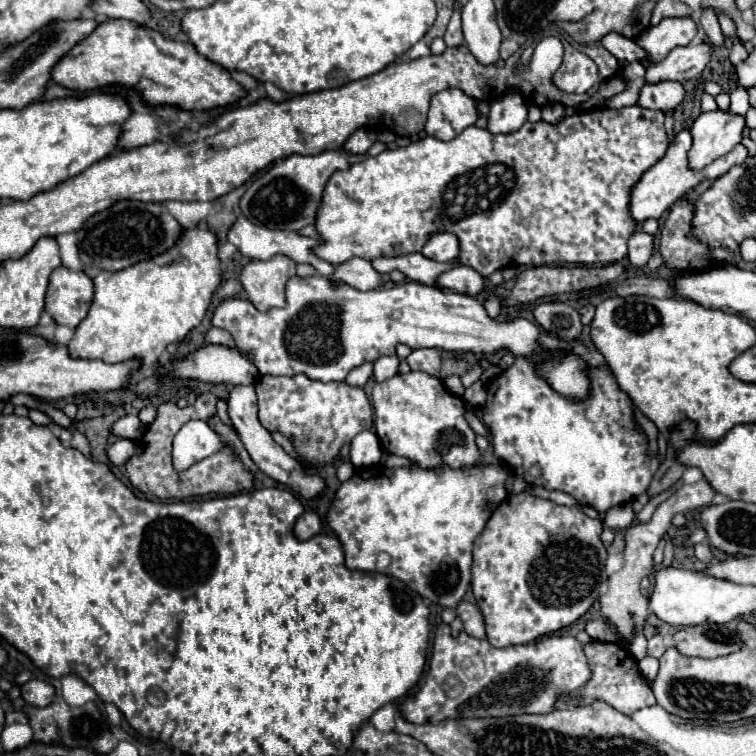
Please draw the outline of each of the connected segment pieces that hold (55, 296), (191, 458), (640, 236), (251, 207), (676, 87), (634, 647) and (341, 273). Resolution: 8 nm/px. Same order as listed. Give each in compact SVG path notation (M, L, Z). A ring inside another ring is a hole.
M59 266L53 270L47 298L45 298L45 312L49 312L57 324L77 328L77 324L87 316L91 302L93 302L93 280L85 272L81 272L81 270L75 272L65 266Z
M189 420L173 438L173 468L183 472L221 448L225 448L223 438L205 420Z
M643 230L635 232L629 240L629 262L633 266L645 266L653 254L653 246L655 246L655 238L651 234Z
M329 150L317 156L287 156L275 162L263 176L259 176L241 198L241 212L257 226L295 230L313 224L323 202L323 190L333 172L345 170L351 164L361 162L365 156L345 156L341 150Z
M661 80L661 84L643 86L639 106L651 110L669 110L675 108L683 100L683 96L683 84L677 84L677 80Z
M639 632L630 643L630 652L636 660L641 660L647 656L647 639L643 632Z
M355 256L353 260L335 266L335 272L329 280L333 284L347 284L357 290L373 290L381 284L381 274L373 270L369 260Z

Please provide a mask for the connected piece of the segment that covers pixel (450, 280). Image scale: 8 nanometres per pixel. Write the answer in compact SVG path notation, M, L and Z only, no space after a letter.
M455 266L441 276L437 276L437 286L445 290L455 290L461 294L477 296L485 288L485 278L469 266Z

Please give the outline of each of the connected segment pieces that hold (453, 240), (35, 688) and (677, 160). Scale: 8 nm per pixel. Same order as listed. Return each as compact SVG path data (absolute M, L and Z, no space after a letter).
M439 232L423 246L421 254L437 262L451 262L459 256L459 240L455 234Z
M29 680L27 684L21 686L21 696L29 706L47 706L55 698L53 686L49 686L43 680Z
M689 130L679 132L671 140L671 144L667 148L667 154L641 176L641 182L637 182L637 186L631 192L631 214L633 214L633 218L637 222L645 222L647 218L661 218L677 200L681 200L689 190L693 190L695 186L699 186L703 180L715 180L715 178L723 176L731 166L741 164L747 158L747 148L743 144L737 144L729 154L713 160L709 166L705 166L701 170L693 170L689 166L689 160L687 160L691 142L693 142L693 138L689 134Z

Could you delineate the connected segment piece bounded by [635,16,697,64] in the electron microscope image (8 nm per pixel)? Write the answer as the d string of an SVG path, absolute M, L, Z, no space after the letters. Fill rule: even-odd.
M691 16L665 18L657 26L651 26L643 34L639 34L635 42L647 52L647 60L651 64L657 64L657 60L663 60L673 48L691 44L695 34L697 24Z

